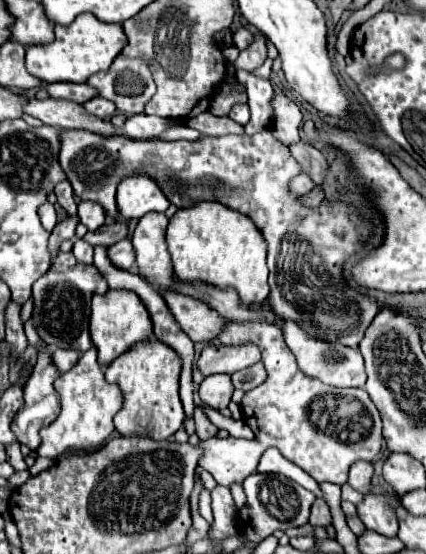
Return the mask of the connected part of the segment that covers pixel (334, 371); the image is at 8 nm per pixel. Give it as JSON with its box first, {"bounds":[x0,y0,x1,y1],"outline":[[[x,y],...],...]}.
{"bounds":[283,321,367,387],"outline":[[[283,321],[283,335],[285,335],[285,343],[287,347],[293,351],[293,355],[297,357],[299,369],[309,375],[315,377],[331,387],[363,387],[367,381],[365,375],[365,365],[363,365],[363,357],[359,355],[359,349],[353,347],[343,347],[341,343],[327,343],[327,341],[319,341],[311,335],[307,335],[307,331],[303,331],[295,321]]]}

